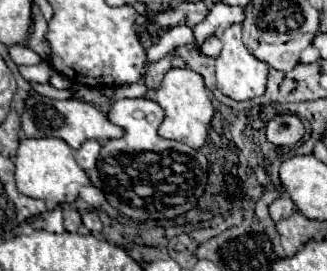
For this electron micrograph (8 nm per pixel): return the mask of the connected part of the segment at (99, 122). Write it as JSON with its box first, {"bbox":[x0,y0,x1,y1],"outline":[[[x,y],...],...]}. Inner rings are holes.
{"bbox":[21,94,125,150],"outline":[[[33,94],[25,100],[25,112],[21,116],[21,126],[27,138],[61,138],[65,140],[73,150],[77,150],[83,142],[87,140],[97,140],[97,142],[107,142],[113,138],[121,138],[125,130],[113,122],[109,122],[107,114],[95,108],[93,104],[81,102],[77,98],[69,100],[51,100],[39,94]]]}

